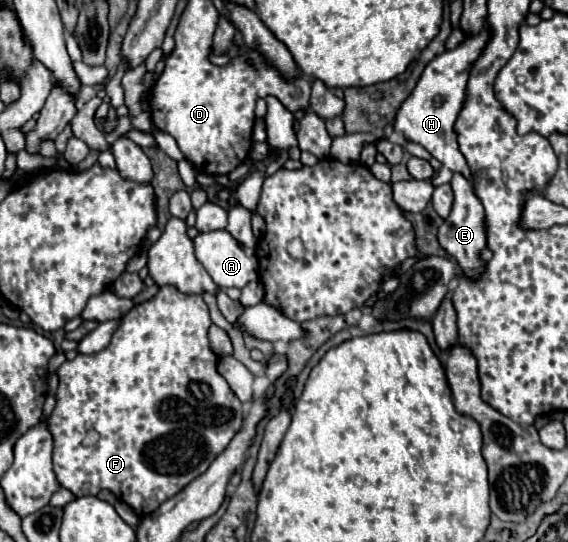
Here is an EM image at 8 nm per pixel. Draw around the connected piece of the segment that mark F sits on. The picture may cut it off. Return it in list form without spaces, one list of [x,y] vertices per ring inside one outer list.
[[[161,286],[155,298],[151,298],[143,304],[137,304],[121,318],[121,324],[115,330],[115,334],[105,350],[101,350],[97,354],[89,354],[89,356],[77,354],[73,360],[65,360],[59,366],[59,370],[57,370],[59,388],[55,394],[57,404],[53,408],[53,414],[49,416],[47,424],[49,424],[49,432],[53,434],[53,472],[63,488],[71,490],[79,498],[95,496],[99,490],[107,488],[119,500],[129,504],[139,518],[143,518],[145,514],[151,514],[153,510],[157,510],[165,500],[179,494],[189,482],[193,482],[197,476],[201,476],[209,468],[209,464],[227,448],[227,444],[237,434],[237,430],[243,422],[243,404],[233,394],[227,380],[217,372],[219,356],[209,348],[209,338],[207,338],[209,326],[211,326],[209,310],[201,296],[187,296],[187,294],[181,294],[173,286]]]

